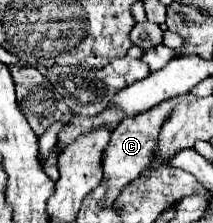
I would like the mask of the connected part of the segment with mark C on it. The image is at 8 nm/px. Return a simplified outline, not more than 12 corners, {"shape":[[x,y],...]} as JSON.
{"shape":[[187,93],[125,117],[101,155],[105,201],[149,167],[157,133]]}

